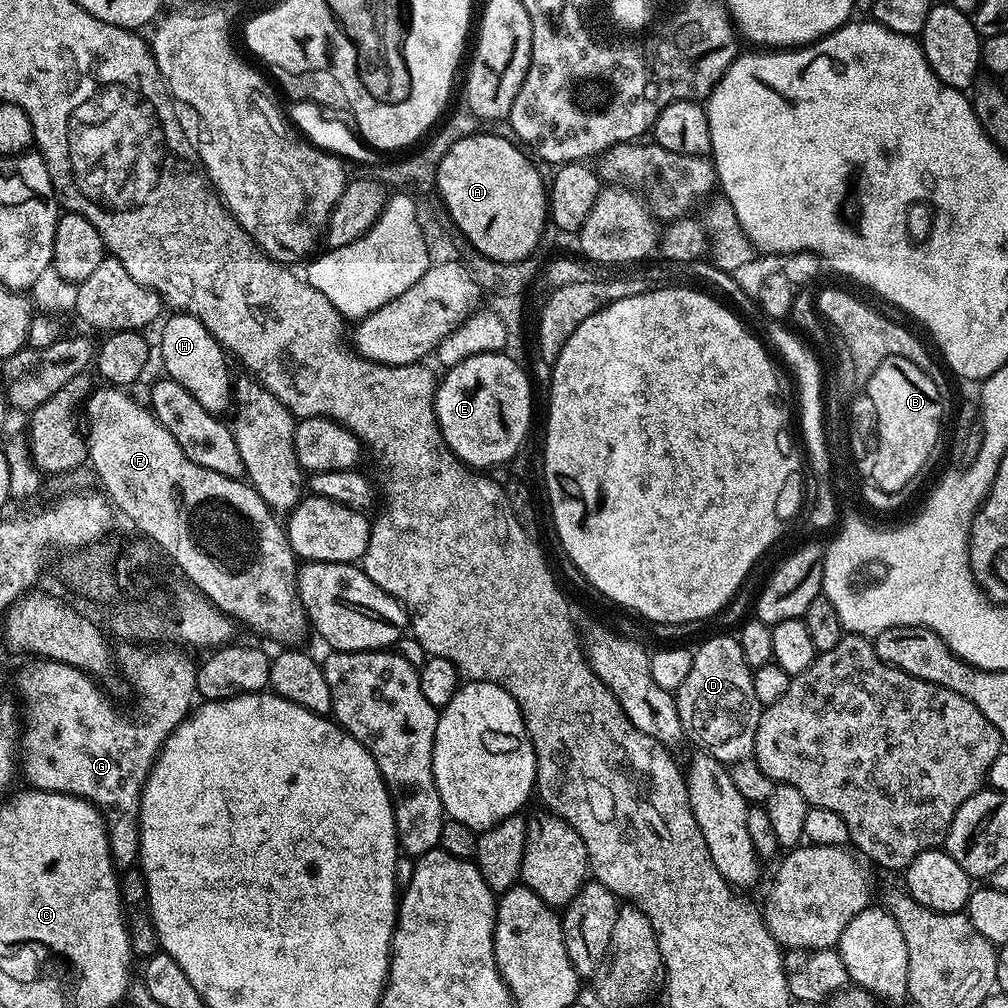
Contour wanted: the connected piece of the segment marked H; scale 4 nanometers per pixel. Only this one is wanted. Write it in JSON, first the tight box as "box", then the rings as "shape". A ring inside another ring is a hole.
{"box":[159,314,234,414],"shape":[[[172,314],[168,321],[165,319],[159,325],[160,328],[160,360],[164,363],[167,379],[178,382],[190,394],[194,394],[194,398],[198,398],[198,402],[202,402],[202,406],[207,412],[213,414],[224,414],[229,411],[230,399],[233,397],[234,390],[230,385],[230,376],[228,380],[228,366],[224,362],[226,357],[225,349],[220,347],[220,343],[210,334],[210,330],[206,330],[206,326],[202,326],[202,322],[198,322],[187,314]]]}

